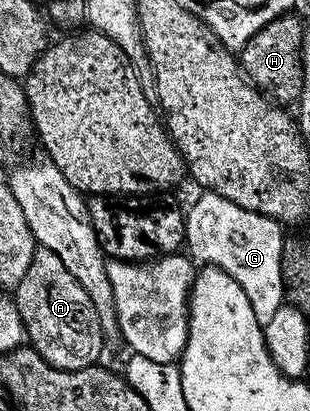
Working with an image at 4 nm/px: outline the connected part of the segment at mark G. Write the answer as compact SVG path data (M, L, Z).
M205 190L186 211L186 251L197 264L221 267L250 297L254 317L266 324L280 307L285 306L282 281L282 249L286 238L277 220L254 213L245 207L234 205L216 191Z

